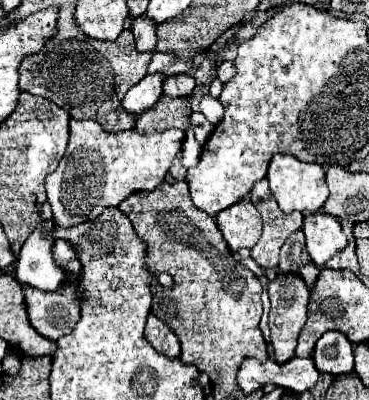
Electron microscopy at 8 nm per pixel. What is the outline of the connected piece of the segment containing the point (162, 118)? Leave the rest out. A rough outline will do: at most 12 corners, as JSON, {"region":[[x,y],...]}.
{"region":[[162,96],[138,116],[140,134],[184,130],[190,104]]}

